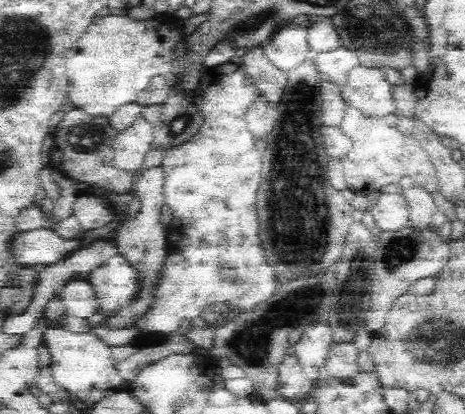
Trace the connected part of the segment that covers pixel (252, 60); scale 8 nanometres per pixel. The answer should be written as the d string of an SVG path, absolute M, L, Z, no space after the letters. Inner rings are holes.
M262 46L246 50L246 66L243 67L254 81L256 90L259 90L260 98L272 104L282 102L284 90L288 86L287 73L271 64Z

